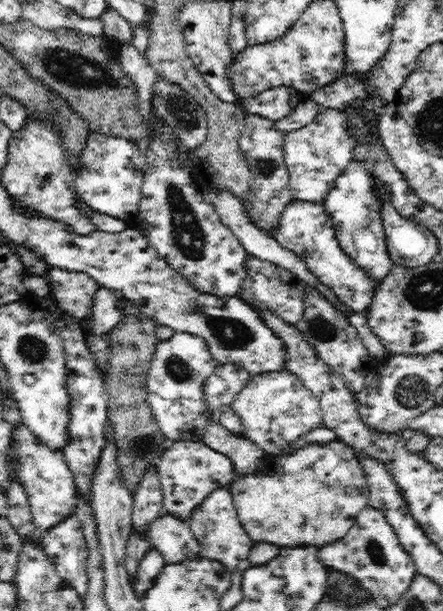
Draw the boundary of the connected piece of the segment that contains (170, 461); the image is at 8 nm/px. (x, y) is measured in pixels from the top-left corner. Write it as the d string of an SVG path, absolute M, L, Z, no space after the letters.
M202 439L168 443L163 457L156 463L165 512L185 521L215 489L233 482L236 473L233 460L207 446Z

